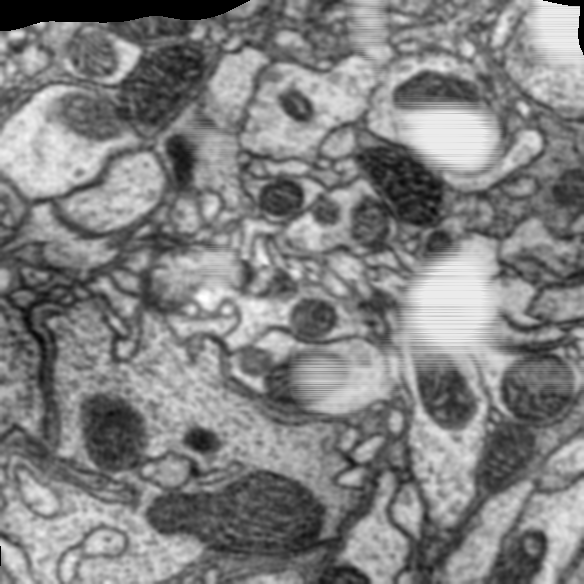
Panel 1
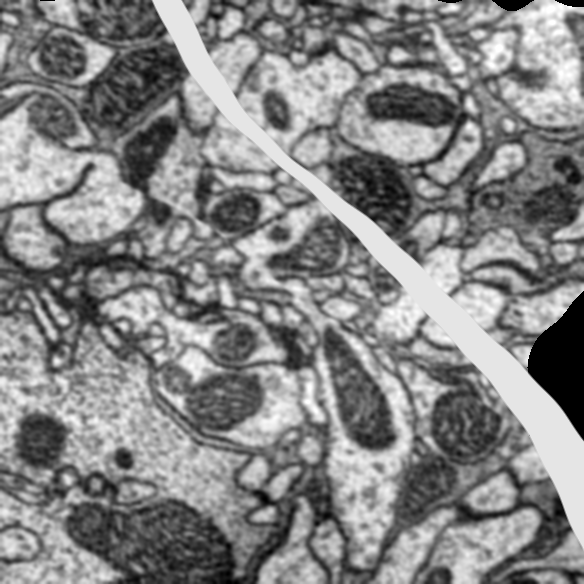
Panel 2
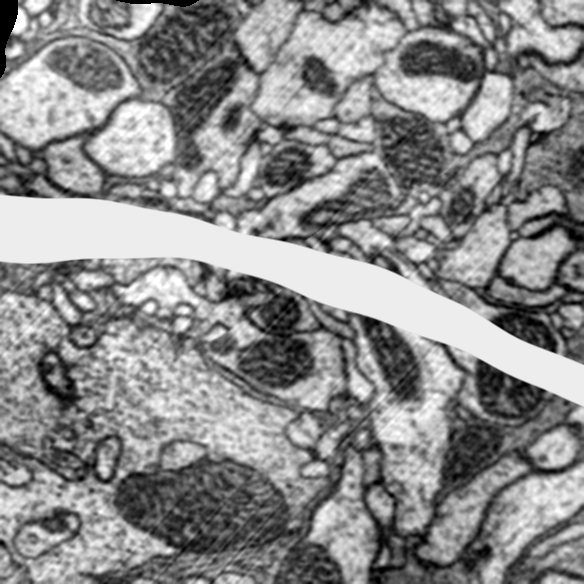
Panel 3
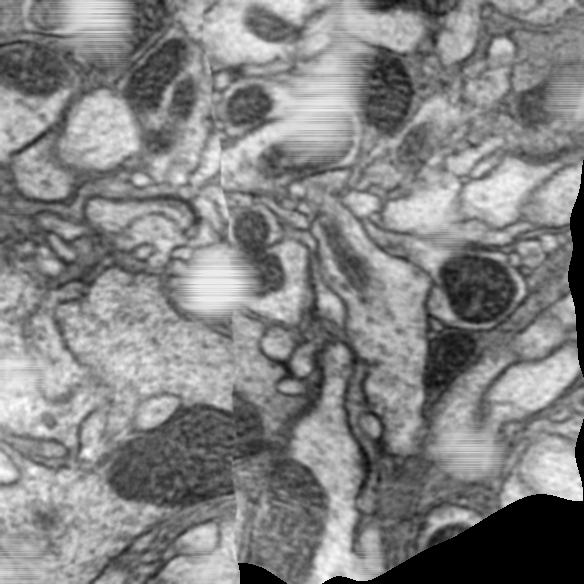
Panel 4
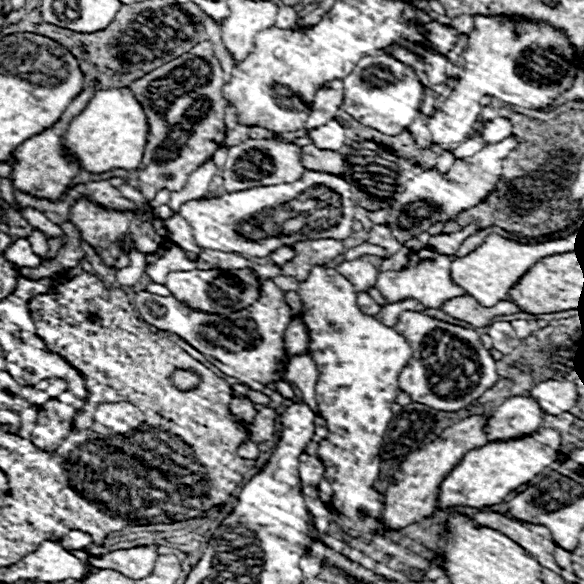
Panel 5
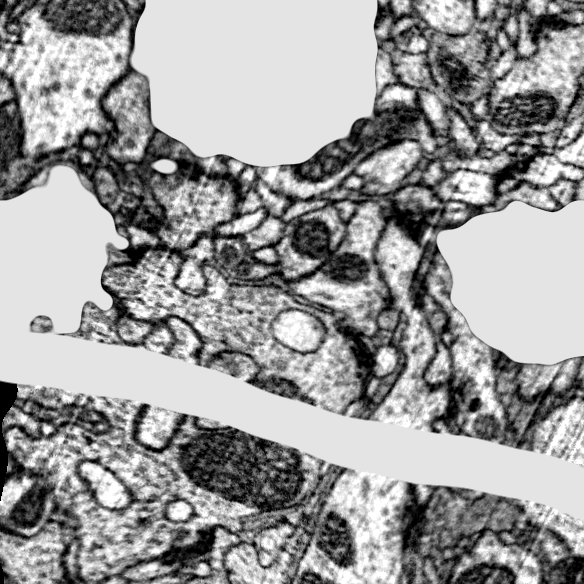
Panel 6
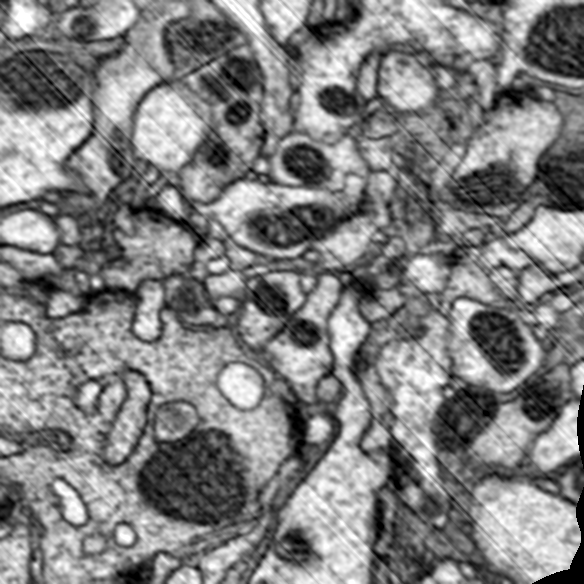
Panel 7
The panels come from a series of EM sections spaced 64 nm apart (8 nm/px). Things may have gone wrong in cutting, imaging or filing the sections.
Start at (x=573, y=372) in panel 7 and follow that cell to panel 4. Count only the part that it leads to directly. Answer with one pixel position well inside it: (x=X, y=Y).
(x=545, y=335)

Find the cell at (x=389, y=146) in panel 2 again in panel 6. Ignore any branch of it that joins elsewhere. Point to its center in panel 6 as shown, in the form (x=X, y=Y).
(x=441, y=0)

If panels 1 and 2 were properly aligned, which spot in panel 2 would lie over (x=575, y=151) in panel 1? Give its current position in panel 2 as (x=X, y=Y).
(x=555, y=170)

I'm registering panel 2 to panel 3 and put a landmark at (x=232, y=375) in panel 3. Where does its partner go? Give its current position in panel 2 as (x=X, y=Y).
(x=181, y=413)

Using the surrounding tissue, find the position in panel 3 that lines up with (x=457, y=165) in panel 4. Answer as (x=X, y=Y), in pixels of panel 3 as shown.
(x=507, y=222)

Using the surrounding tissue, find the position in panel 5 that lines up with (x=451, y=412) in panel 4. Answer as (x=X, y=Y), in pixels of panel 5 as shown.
(x=402, y=489)

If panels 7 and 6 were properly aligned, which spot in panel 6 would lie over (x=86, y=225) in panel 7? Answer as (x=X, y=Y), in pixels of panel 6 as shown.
(x=126, y=182)

